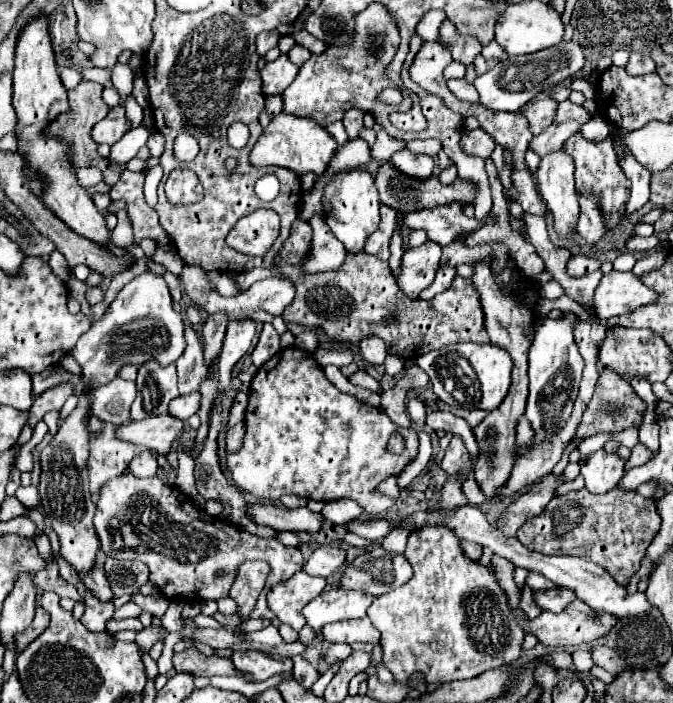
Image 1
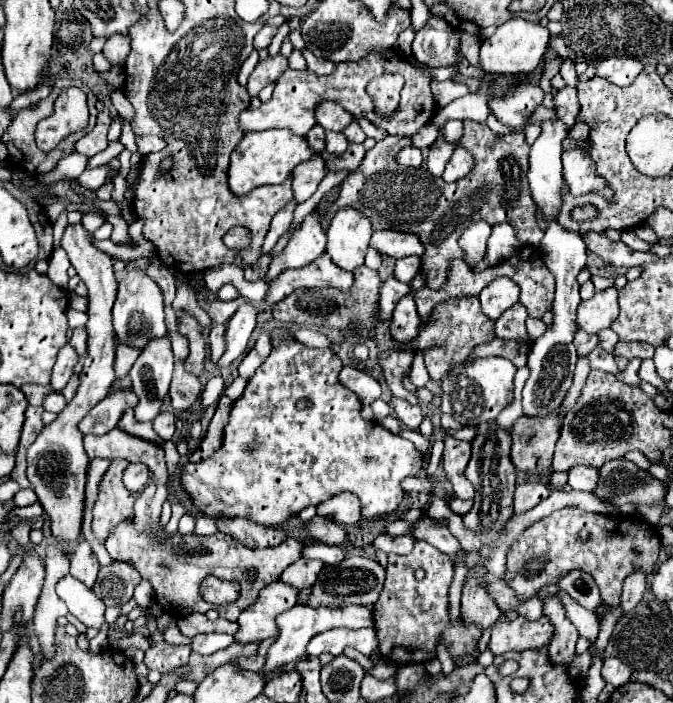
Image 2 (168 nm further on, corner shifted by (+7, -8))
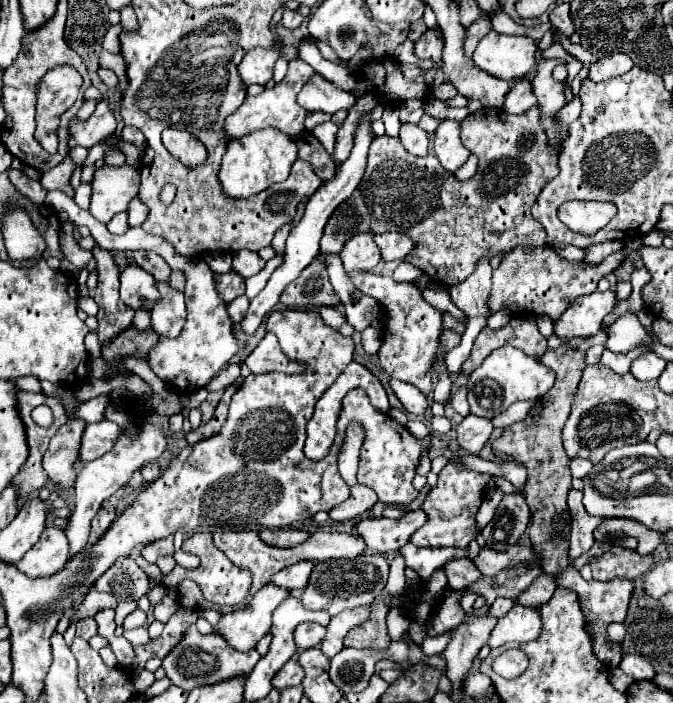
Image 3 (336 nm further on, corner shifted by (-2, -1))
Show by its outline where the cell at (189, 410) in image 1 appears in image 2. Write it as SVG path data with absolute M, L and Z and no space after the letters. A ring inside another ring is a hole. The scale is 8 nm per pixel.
M160 412L154 418L154 430L162 440L170 440L174 436L174 432L176 432L174 424L176 424L176 416L172 412Z

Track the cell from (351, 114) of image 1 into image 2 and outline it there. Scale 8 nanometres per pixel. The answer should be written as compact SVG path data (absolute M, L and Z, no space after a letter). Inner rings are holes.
M322 102L316 108L316 122L322 124L324 130L342 132L352 120L352 114L348 114L342 106L336 106L336 102Z

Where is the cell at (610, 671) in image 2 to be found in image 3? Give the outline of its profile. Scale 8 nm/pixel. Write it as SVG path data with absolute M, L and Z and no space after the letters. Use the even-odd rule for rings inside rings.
M625 655L621 665L619 665L627 675L635 677L637 681L653 681L653 677L657 675L653 665L641 657L641 655Z

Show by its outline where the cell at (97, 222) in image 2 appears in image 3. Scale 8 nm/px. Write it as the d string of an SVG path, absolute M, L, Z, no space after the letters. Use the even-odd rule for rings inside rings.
M103 165L95 169L91 187L91 215L101 221L109 223L113 215L127 209L129 201L137 197L140 185L140 167L131 165Z

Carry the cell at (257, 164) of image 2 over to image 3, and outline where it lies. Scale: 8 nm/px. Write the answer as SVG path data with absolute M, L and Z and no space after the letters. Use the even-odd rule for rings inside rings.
M261 129L255 133L249 133L241 139L233 139L227 143L227 151L221 159L219 167L219 183L225 191L225 195L231 195L231 199L247 199L269 185L287 179L293 161L297 159L297 145L295 141L273 129Z

